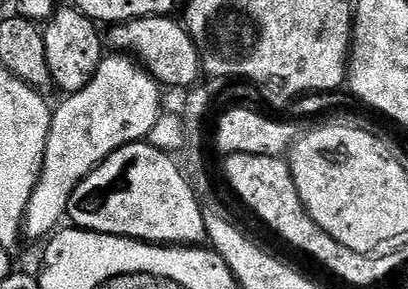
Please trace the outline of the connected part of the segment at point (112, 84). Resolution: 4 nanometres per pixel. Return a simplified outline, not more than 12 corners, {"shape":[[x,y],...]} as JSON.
{"shape":[[106,55],[53,110],[27,238],[49,238],[75,187],[149,138],[164,109],[133,56]]}

